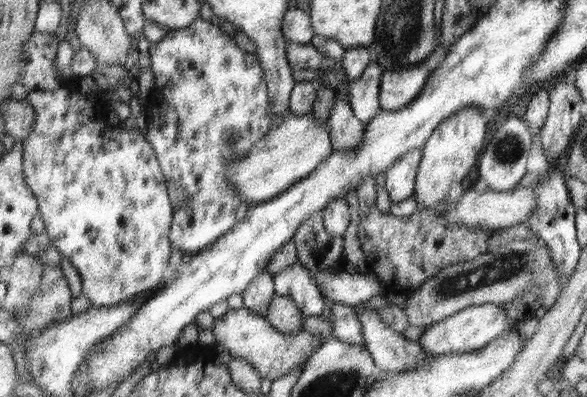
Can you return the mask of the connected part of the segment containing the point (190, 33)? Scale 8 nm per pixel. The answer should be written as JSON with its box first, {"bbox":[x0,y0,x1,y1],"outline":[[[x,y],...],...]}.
{"bbox":[146,18,278,255],"outline":[[[199,18],[187,28],[169,30],[159,42],[148,44],[148,51],[157,89],[151,106],[147,107],[150,120],[146,138],[157,152],[167,182],[177,183],[188,198],[184,205],[176,209],[171,225],[173,248],[194,255],[220,241],[253,210],[255,204],[242,199],[228,177],[228,169],[239,159],[247,157],[254,145],[278,126],[277,118],[273,116],[275,110],[260,59],[247,53],[247,49],[243,49],[243,45],[239,45],[227,29],[221,29],[211,20]]]}

